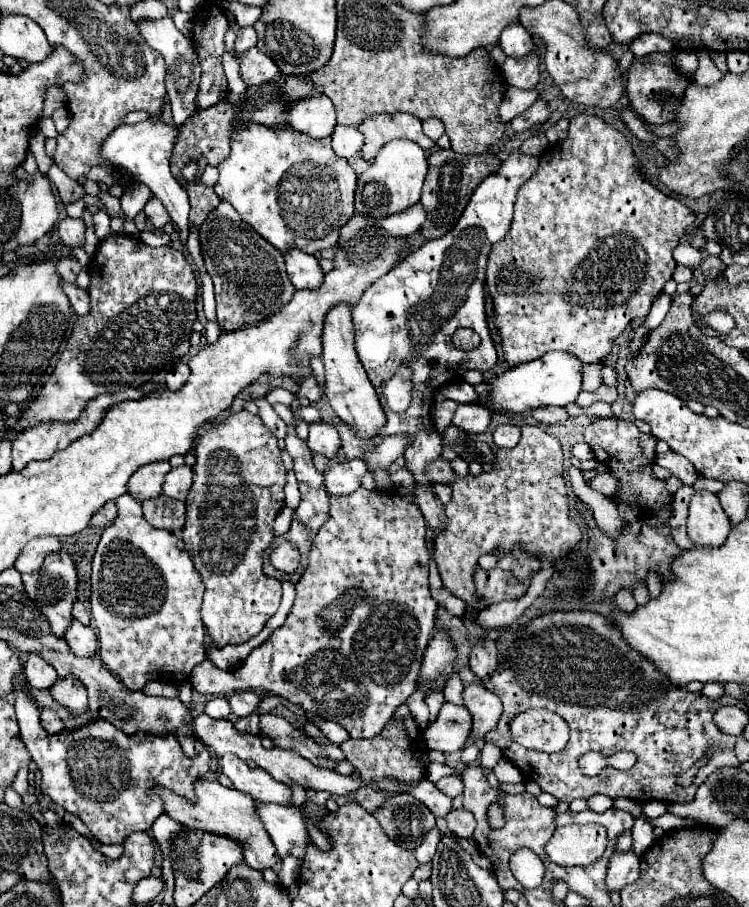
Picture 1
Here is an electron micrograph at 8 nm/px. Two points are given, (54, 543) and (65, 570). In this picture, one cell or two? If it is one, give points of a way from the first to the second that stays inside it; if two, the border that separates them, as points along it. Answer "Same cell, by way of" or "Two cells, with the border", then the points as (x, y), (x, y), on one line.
Two cells, with the border (22, 575), (40, 570), (45, 558), (49, 554), (62, 551)

